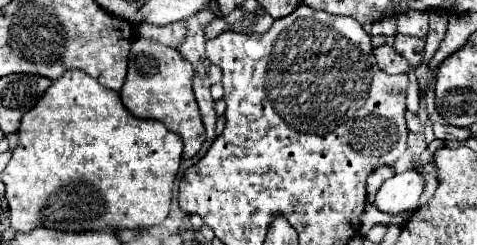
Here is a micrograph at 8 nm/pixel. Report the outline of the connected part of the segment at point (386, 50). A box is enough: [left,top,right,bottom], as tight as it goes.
[373,45,411,75]

